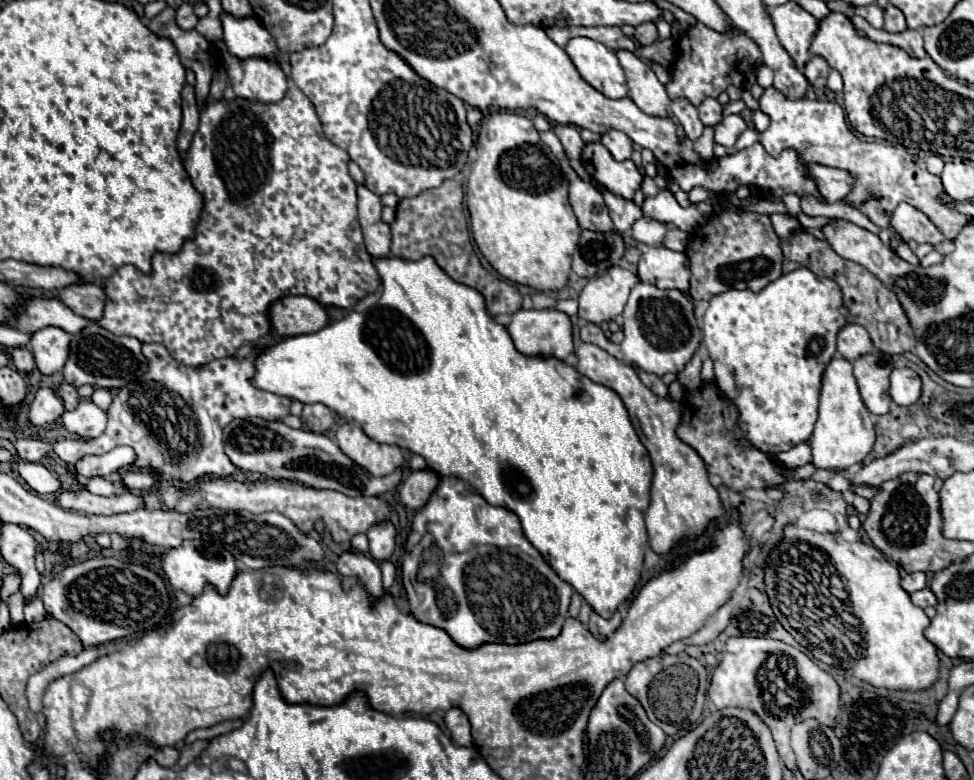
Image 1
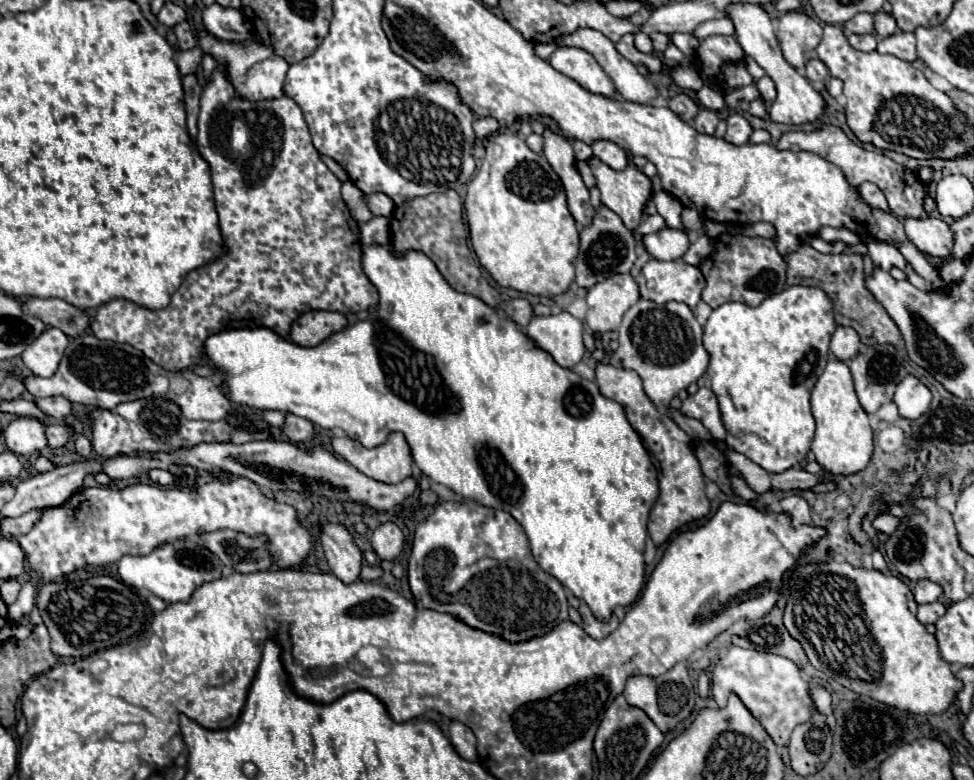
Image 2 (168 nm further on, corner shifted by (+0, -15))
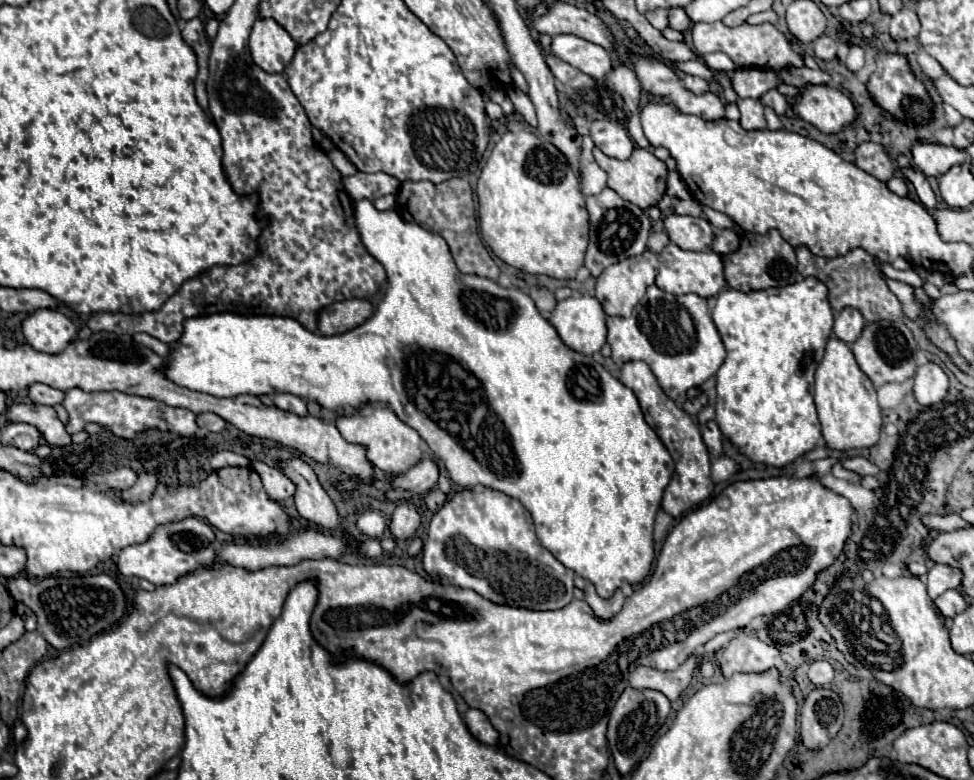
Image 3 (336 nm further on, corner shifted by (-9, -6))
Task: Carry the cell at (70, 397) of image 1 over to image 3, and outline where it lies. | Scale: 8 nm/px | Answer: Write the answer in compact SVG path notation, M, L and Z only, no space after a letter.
M34 383L30 387L28 397L32 399L32 403L38 403L38 405L56 405L56 403L62 403L64 391L54 389L50 385L44 385L44 383Z

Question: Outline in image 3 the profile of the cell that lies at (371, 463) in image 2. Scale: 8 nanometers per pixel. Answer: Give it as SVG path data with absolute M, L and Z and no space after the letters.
M374 407L370 411L364 413L356 413L356 415L342 415L336 419L336 427L342 433L342 437L350 443L360 443L366 447L366 455L370 459L370 463L378 469L382 469L384 473L404 473L410 467L414 467L414 463L420 461L422 457L422 449L420 449L420 435L406 425L404 421L400 421L392 409L388 407Z

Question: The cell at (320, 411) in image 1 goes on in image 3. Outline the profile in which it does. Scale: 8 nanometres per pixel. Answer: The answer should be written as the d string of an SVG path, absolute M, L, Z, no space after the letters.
M274 393L272 395L272 401L276 407L284 409L284 411L294 411L296 415L308 415L306 411L306 403L296 397L296 395L290 395L290 393Z

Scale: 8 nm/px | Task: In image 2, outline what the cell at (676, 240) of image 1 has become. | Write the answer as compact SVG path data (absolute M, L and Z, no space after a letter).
M699 236L699 238L689 246L689 250L683 254L681 260L683 260L685 264L699 266L699 262L701 262L703 258L707 258L707 256L711 254L711 250L713 250L711 240L709 240L707 236Z

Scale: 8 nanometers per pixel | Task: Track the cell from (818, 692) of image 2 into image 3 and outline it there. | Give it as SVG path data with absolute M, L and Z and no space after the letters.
M814 661L808 669L808 677L810 681L816 685L816 687L824 687L824 685L830 685L832 679L834 679L834 669L828 661Z

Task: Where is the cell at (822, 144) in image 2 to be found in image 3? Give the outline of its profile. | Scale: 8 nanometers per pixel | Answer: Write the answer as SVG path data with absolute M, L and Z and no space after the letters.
M872 141L862 143L858 145L854 155L856 155L856 165L866 173L878 177L880 181L888 181L896 171L894 161L886 155L884 147L878 143L872 143Z

